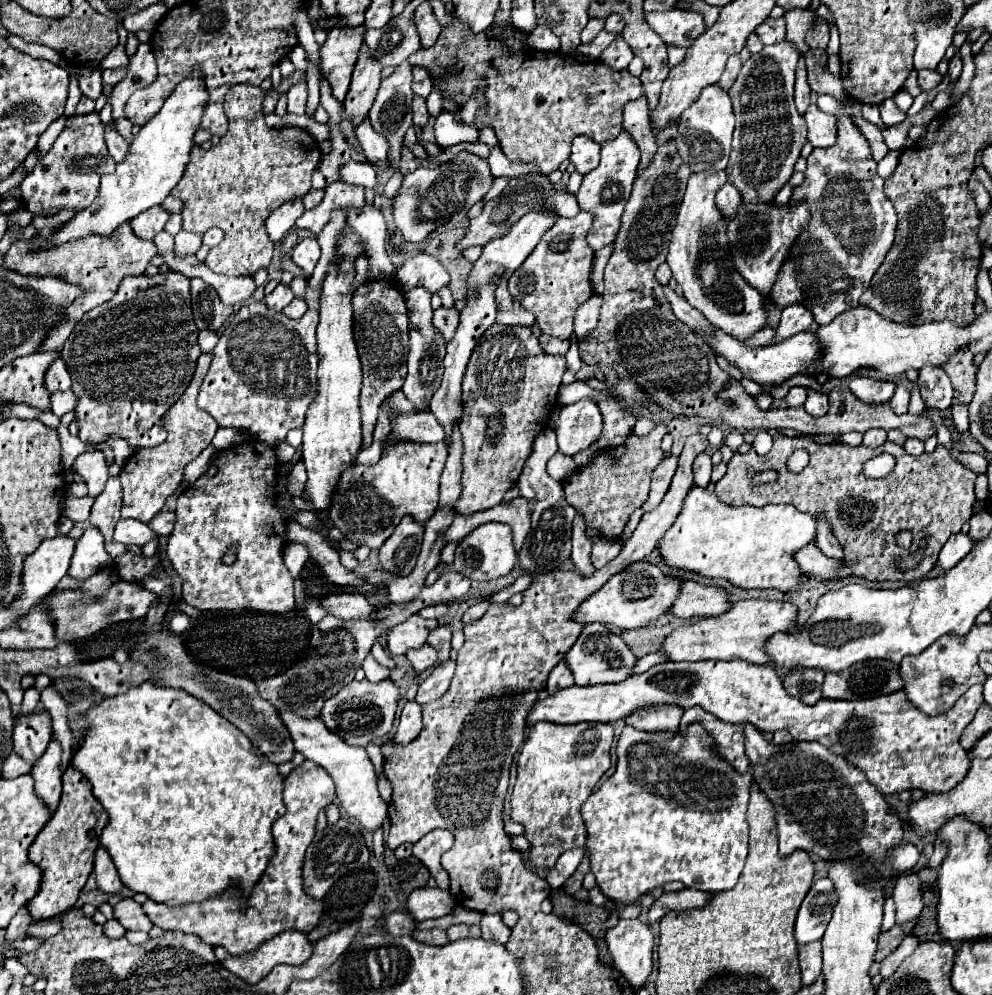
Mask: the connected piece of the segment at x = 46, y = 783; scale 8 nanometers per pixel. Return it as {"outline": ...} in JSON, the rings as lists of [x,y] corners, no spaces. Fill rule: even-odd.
{"outline":[[[52,738],[44,756],[40,756],[40,760],[36,760],[36,764],[30,770],[30,776],[36,782],[36,794],[46,802],[50,812],[56,812],[62,794],[60,762],[62,762],[62,746],[56,738]]]}

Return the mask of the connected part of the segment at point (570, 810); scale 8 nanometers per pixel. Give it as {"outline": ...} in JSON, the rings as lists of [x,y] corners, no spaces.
{"outline":[[[538,722],[528,728],[524,748],[518,756],[518,780],[512,790],[512,820],[524,824],[526,838],[532,844],[528,852],[530,864],[536,868],[552,868],[556,858],[572,848],[584,848],[586,842],[586,824],[580,814],[580,806],[586,798],[594,792],[604,772],[610,768],[610,748],[612,748],[614,730],[610,724],[602,722],[580,722],[580,724],[552,724],[552,722]]]}

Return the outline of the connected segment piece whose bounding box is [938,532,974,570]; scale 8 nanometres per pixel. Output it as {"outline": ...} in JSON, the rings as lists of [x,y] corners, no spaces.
{"outline":[[[954,534],[950,536],[950,540],[946,542],[946,546],[942,548],[940,552],[940,558],[938,558],[938,566],[942,570],[950,570],[954,568],[974,546],[974,540],[968,536],[968,534]]]}

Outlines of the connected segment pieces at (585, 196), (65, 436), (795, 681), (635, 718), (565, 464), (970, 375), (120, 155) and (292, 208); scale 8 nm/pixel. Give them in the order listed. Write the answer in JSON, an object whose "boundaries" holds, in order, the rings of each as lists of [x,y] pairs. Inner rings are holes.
{"boundaries":[[[[622,130],[618,138],[602,144],[600,166],[584,176],[576,198],[578,198],[580,210],[590,212],[594,218],[592,228],[588,230],[588,236],[586,236],[592,250],[600,250],[612,244],[612,240],[616,240],[616,232],[620,230],[620,218],[622,218],[624,206],[628,202],[628,196],[632,194],[632,184],[636,178],[638,162],[640,162],[640,152],[636,150],[636,142],[626,130]]],[[[58,424],[56,430],[58,430],[60,442],[62,442],[62,464],[64,464],[64,468],[70,468],[74,464],[76,456],[80,452],[84,452],[88,448],[88,444],[82,442],[78,436],[72,436],[64,424]]],[[[796,668],[796,672],[784,676],[784,688],[812,706],[822,698],[822,680],[824,672],[820,672],[820,668]]],[[[662,704],[660,708],[648,708],[648,712],[632,712],[632,716],[628,716],[624,722],[646,732],[676,732],[682,712],[682,708]]],[[[556,452],[550,460],[548,460],[548,474],[560,482],[564,482],[568,476],[572,476],[576,472],[576,464],[572,460],[572,456],[564,456],[562,452]]],[[[950,360],[944,366],[944,372],[950,376],[954,390],[964,406],[970,404],[976,388],[976,368],[972,360]]],[[[106,126],[106,144],[108,144],[108,150],[110,150],[110,154],[112,154],[112,158],[116,162],[120,162],[120,160],[126,158],[126,154],[128,154],[128,142],[112,126]]],[[[290,200],[290,202],[284,202],[280,208],[276,208],[270,216],[268,216],[268,220],[266,220],[266,230],[268,230],[268,234],[270,234],[270,238],[274,240],[274,242],[278,242],[278,240],[282,240],[284,238],[284,234],[294,226],[294,222],[302,216],[302,212],[304,212],[304,204],[302,204],[302,200]]]]}

